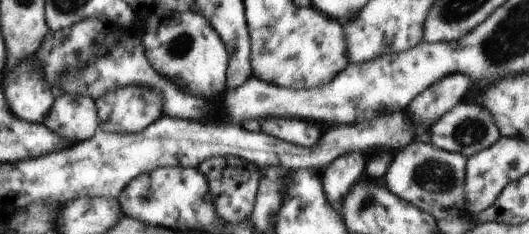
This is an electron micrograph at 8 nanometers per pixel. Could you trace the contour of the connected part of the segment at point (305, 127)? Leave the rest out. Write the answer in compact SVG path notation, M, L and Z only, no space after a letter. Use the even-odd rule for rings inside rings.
M262 118L260 126L262 126L264 134L270 132L272 136L276 136L280 140L286 138L286 142L292 142L298 146L314 146L322 136L322 130L316 124L310 124L300 118L288 120L288 124L278 124L276 118L272 118L270 122L266 118Z

